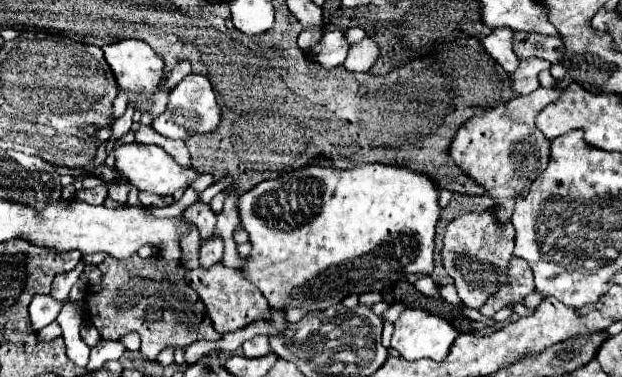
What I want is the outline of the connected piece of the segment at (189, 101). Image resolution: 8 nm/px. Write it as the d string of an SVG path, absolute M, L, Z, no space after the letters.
M191 73L169 93L167 109L163 111L163 115L155 117L155 121L151 125L157 133L161 133L169 139L187 139L189 135L207 133L207 131L215 129L219 123L219 117L221 117L219 105L215 101L215 93L213 93L209 79L205 75Z

